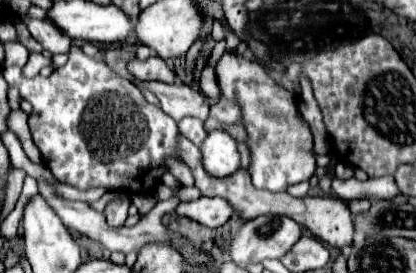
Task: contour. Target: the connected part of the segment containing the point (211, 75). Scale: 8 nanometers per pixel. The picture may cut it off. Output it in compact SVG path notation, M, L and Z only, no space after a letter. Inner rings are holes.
M219 42L219 44L213 48L213 52L217 52L217 54L211 54L211 60L209 60L209 64L205 66L205 70L201 72L201 78L199 78L199 82L201 82L201 92L203 92L207 98L219 98L219 96L221 96L221 90L219 90L219 84L217 84L217 78L215 78L215 64L219 62L219 58L221 58L223 52L225 52L225 42Z

